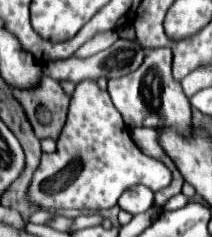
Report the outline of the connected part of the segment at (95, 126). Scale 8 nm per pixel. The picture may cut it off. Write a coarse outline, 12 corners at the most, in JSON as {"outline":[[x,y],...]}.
{"outline":[[82,80],[28,198],[96,212],[166,164],[132,142],[108,92]]}

